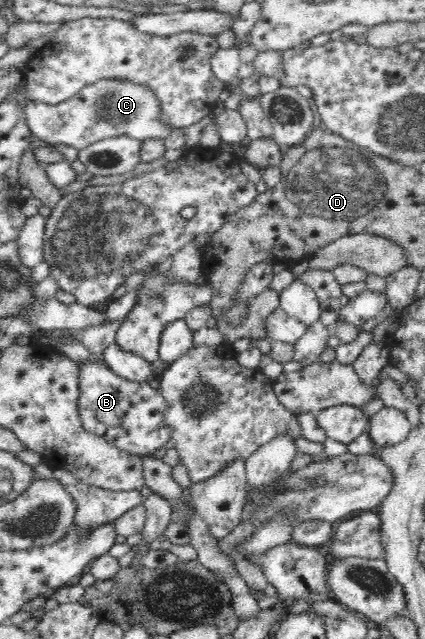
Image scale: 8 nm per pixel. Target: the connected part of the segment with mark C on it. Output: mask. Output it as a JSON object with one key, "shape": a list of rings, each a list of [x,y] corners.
{"shape":[[[101,80],[84,87],[68,102],[57,105],[27,101],[24,109],[30,132],[38,140],[51,146],[66,145],[82,150],[102,139],[126,135],[140,142],[148,139],[168,139],[178,128],[162,122],[162,108],[156,94],[146,86],[132,84],[128,80]]]}

